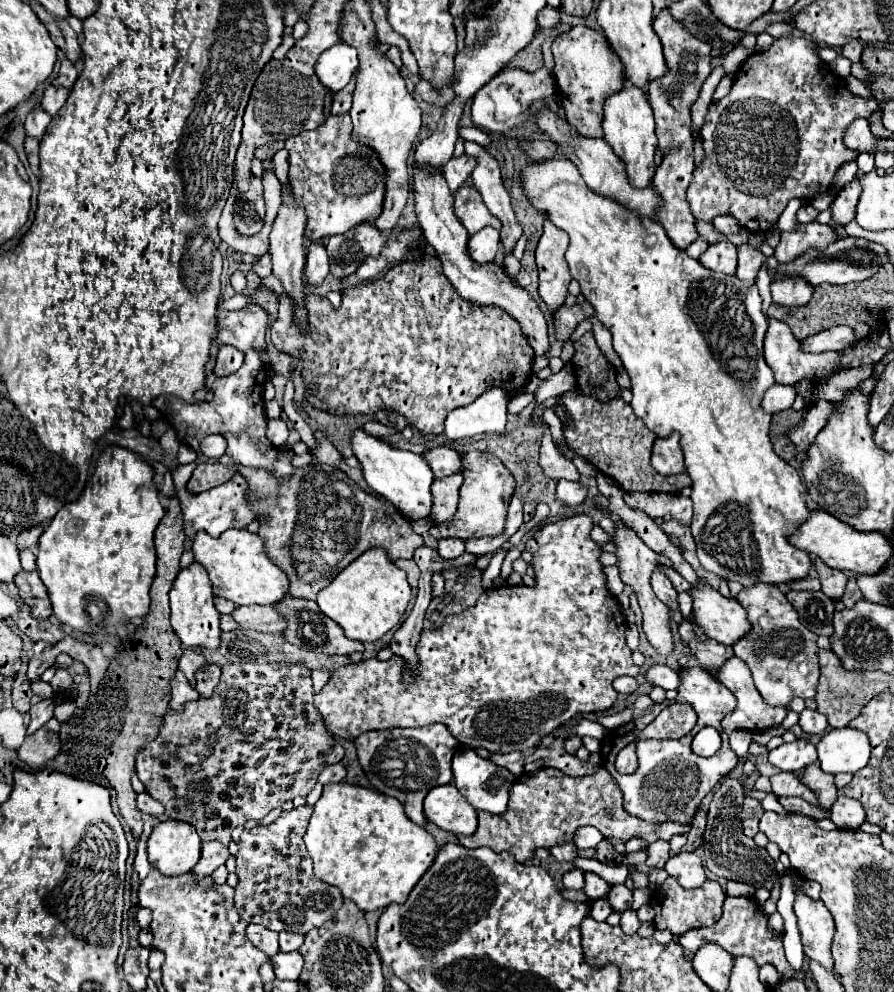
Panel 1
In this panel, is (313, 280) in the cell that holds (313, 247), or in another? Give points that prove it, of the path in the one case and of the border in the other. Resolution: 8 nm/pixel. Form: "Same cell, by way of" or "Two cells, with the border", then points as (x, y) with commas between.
Same cell, by way of (312, 264)

